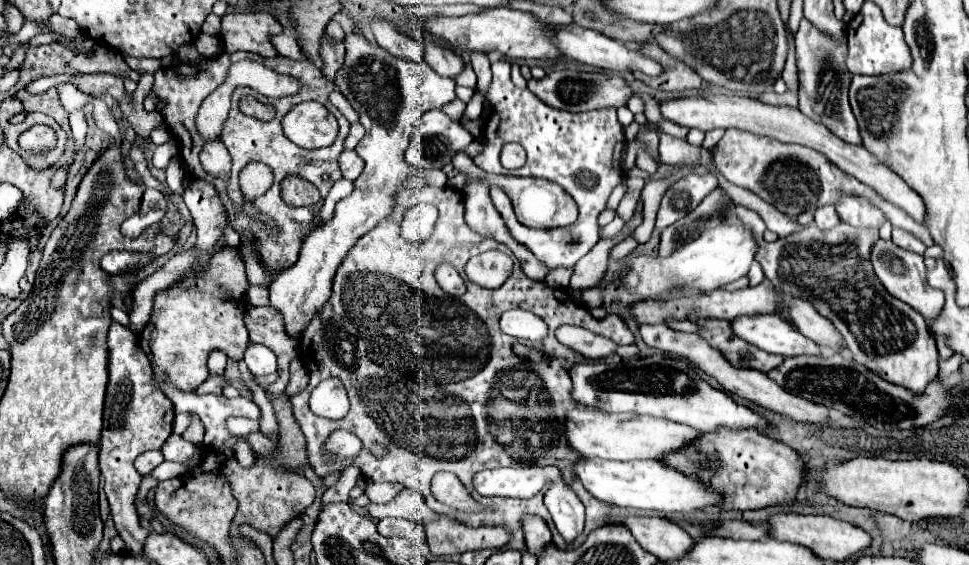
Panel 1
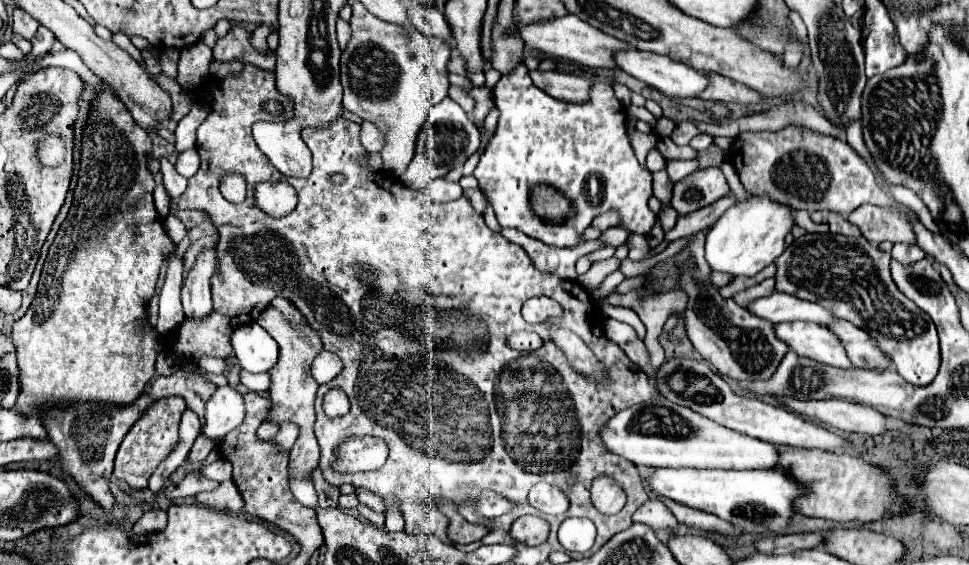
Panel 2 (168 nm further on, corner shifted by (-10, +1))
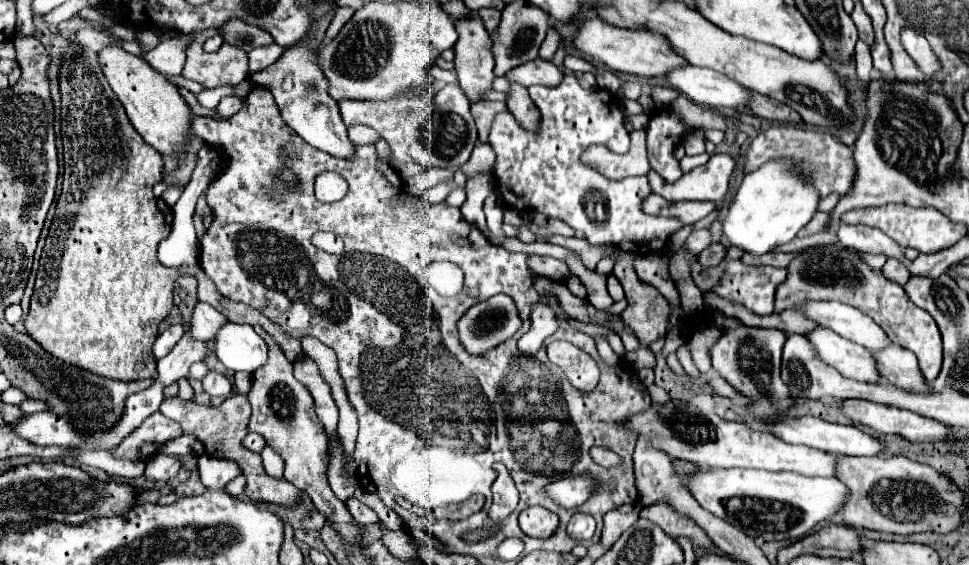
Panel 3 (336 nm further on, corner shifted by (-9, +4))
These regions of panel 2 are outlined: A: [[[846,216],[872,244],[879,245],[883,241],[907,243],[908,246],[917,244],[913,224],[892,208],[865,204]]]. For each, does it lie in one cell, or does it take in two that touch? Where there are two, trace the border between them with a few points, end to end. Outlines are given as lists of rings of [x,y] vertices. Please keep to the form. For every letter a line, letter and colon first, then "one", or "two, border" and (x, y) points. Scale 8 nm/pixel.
A: one

